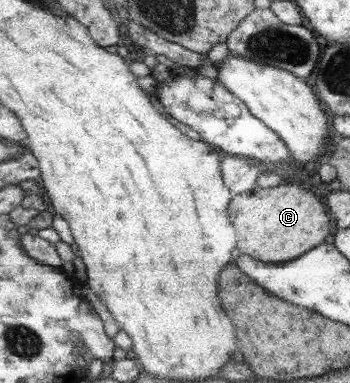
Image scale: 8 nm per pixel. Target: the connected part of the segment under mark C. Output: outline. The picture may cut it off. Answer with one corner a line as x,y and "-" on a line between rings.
297,181
279,187
262,188
256,184
253,190
235,194
228,207
233,215
237,235
241,237
239,251
265,259
265,263
290,262
305,255
313,247
325,243
327,235
334,233
331,227
329,208
325,207
324,196
306,191

